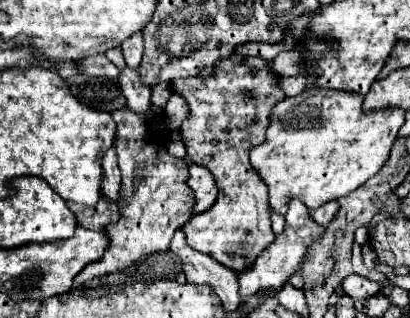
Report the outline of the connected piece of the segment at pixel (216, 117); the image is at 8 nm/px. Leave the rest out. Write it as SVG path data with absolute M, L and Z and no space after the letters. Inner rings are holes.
M244 58L240 64L218 66L216 74L206 80L194 76L172 84L172 90L182 94L190 104L190 116L180 130L188 156L196 164L206 166L220 188L214 206L202 214L194 214L186 226L182 226L182 232L194 250L212 256L236 274L250 270L254 258L274 242L268 190L250 166L248 154L254 144L264 140L270 112L274 104L284 98L276 82L278 78L268 72L266 60ZM246 90L252 90L254 96L248 96Z

